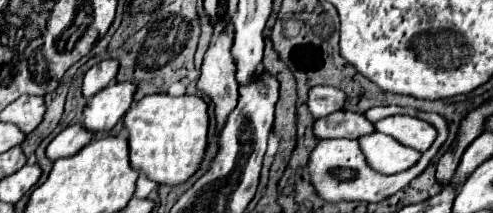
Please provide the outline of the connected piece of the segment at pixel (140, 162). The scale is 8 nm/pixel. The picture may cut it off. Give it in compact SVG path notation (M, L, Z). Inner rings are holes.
M146 95L126 111L124 129L128 131L130 165L156 183L178 185L196 173L204 157L208 107L192 95Z

